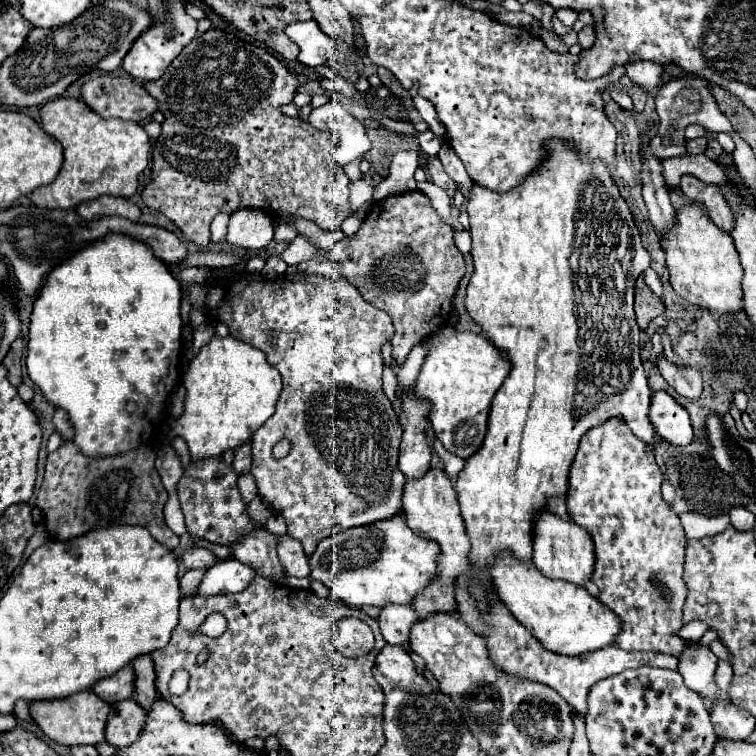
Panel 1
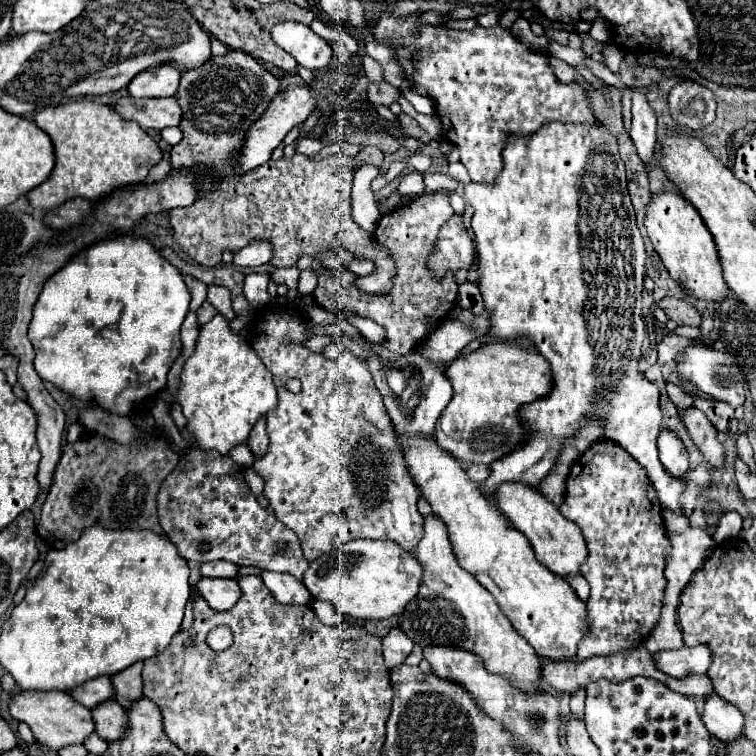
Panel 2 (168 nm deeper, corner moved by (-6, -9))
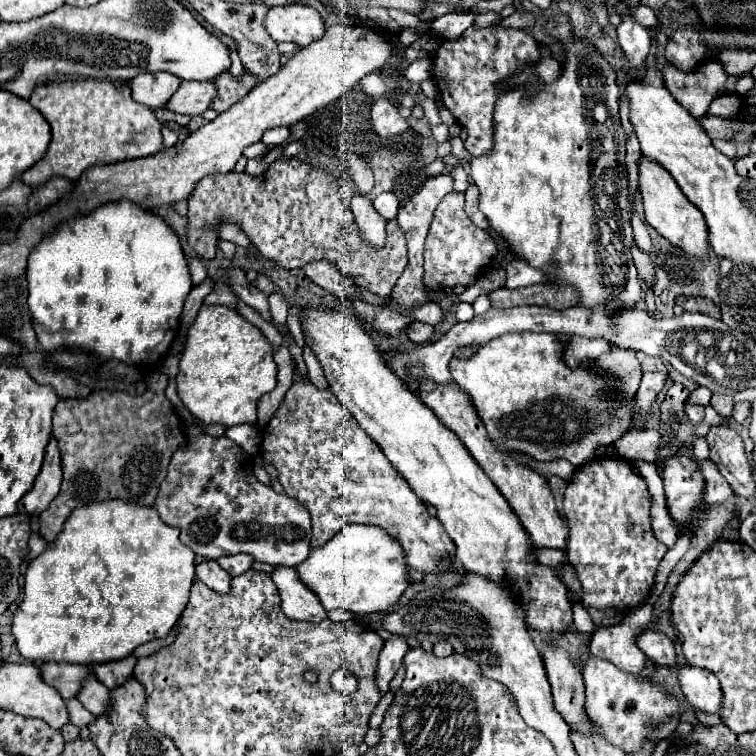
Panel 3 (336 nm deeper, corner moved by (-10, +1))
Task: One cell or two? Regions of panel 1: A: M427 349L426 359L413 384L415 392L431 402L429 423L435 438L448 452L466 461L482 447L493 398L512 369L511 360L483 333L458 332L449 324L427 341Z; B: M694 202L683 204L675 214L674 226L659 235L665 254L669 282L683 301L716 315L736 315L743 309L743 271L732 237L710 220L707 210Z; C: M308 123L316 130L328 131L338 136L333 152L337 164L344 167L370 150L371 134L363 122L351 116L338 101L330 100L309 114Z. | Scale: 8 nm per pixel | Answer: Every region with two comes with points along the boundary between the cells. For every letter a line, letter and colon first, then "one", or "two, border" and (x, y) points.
A: one
B: one
C: one

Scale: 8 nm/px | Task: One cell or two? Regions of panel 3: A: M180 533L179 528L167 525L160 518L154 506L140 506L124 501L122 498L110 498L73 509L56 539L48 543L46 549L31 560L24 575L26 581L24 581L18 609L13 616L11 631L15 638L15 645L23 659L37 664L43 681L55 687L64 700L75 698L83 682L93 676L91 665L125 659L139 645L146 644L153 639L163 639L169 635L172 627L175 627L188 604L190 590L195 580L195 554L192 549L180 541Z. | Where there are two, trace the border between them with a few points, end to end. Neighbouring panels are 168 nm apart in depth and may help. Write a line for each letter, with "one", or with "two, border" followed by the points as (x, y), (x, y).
A: two, border (38, 665), (51, 661), (65, 661), (90, 666)

